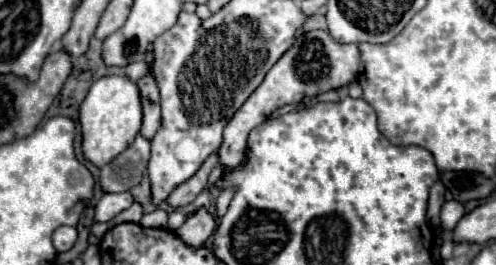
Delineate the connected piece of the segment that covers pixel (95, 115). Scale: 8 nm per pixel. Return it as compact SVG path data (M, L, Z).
M103 76L91 84L83 104L79 106L81 122L81 150L83 156L97 168L111 162L121 154L141 128L141 102L137 98L137 86L125 76Z

